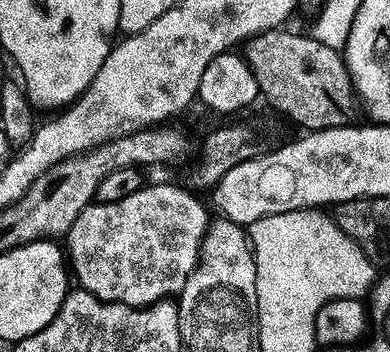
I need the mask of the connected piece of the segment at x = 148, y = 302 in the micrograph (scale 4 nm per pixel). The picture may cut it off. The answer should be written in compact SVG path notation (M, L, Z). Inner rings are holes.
M150 183L147 184L146 188L136 191L136 195L128 195L124 199L120 199L120 203L108 203L107 205L93 203L83 211L80 217L76 219L75 226L72 227L68 236L68 242L70 242L70 249L68 245L68 261L72 266L72 273L77 284L79 281L82 284L79 286L85 292L96 295L98 299L107 301L109 305L127 305L133 309L149 309L152 305L158 305L162 301L169 301L181 295L190 277L198 269L198 263L202 259L202 244L206 238L206 232L210 230L212 219L206 215L205 207L194 198L197 196L189 188L179 185L154 185L154 183Z

